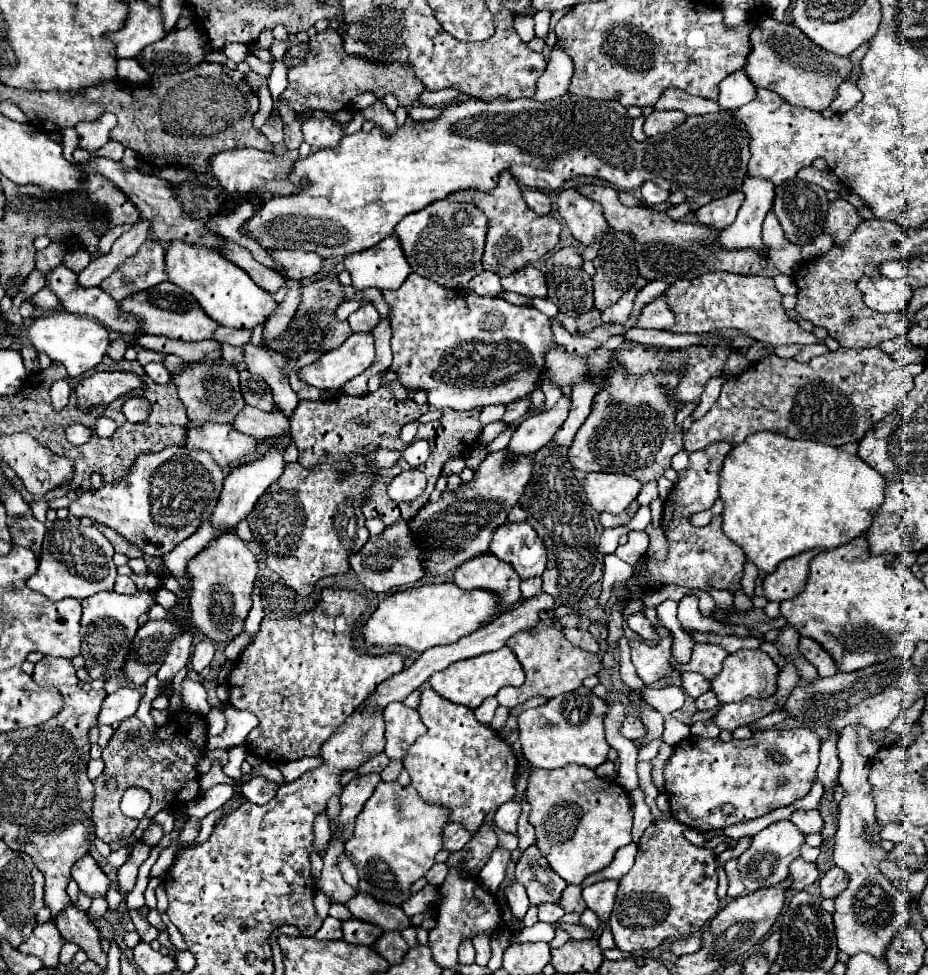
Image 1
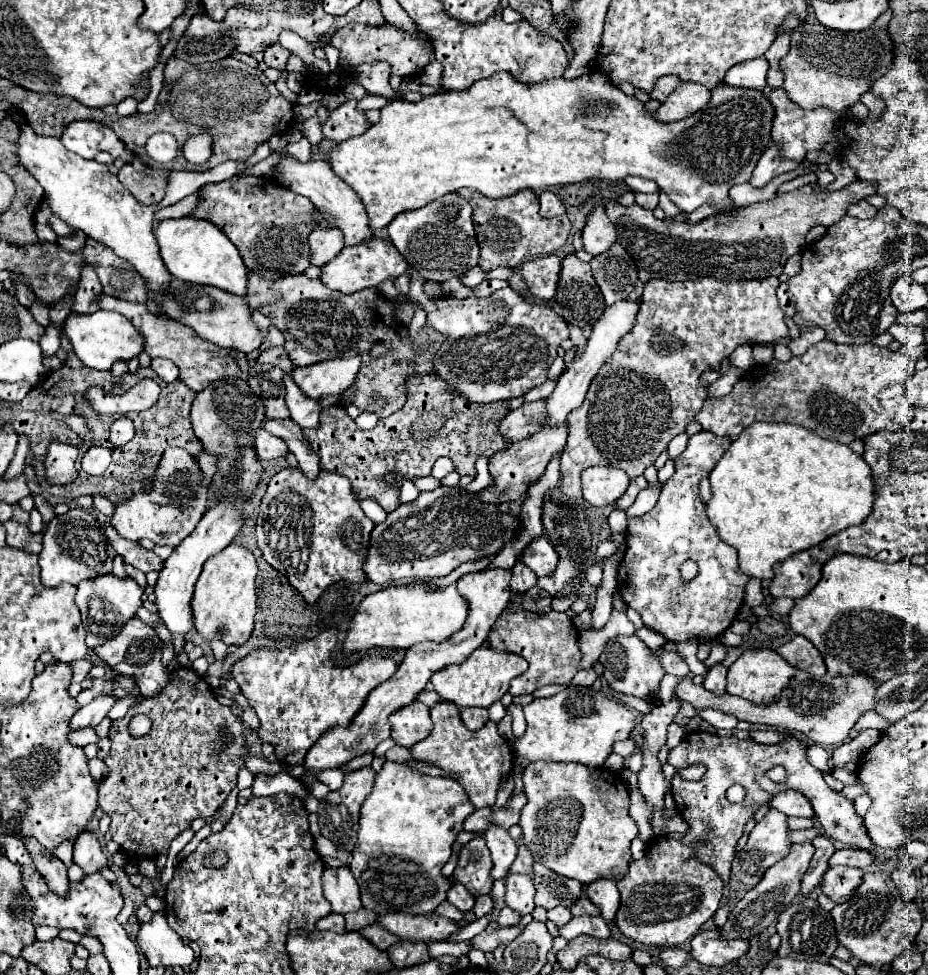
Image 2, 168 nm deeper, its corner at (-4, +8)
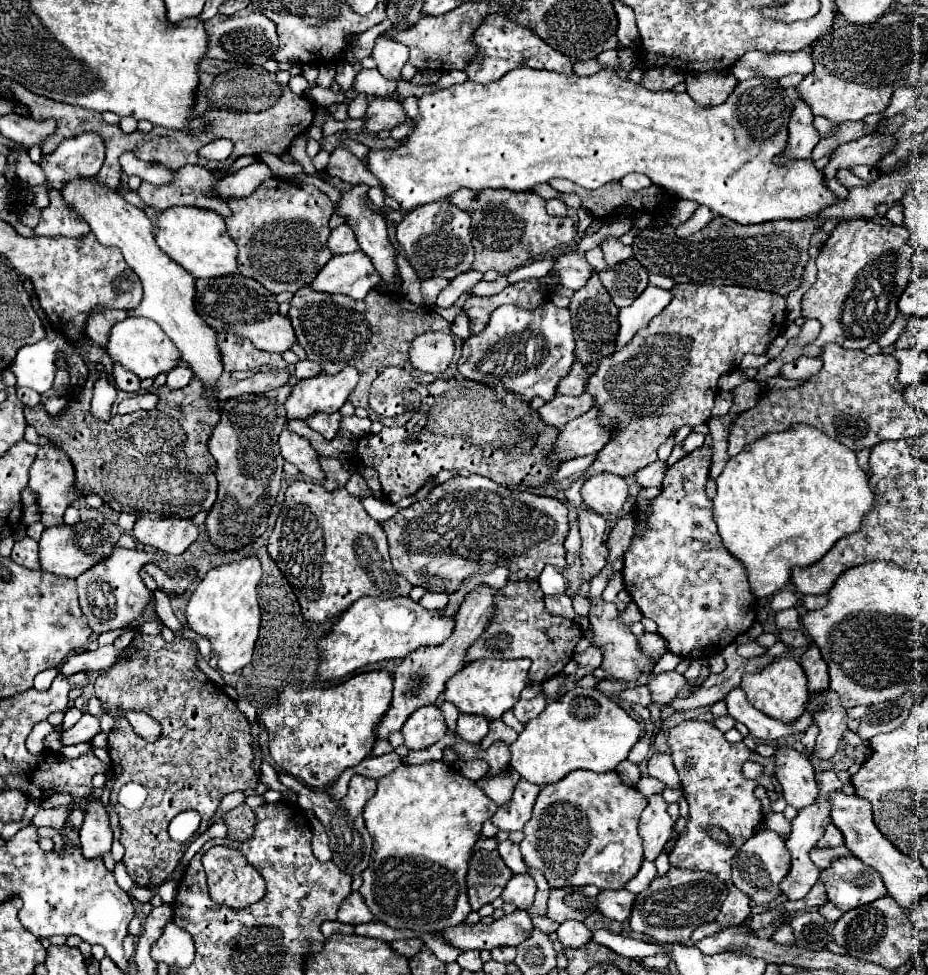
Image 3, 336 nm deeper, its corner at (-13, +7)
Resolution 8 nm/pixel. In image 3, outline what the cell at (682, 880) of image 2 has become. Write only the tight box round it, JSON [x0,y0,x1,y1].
[630,865,726,945]

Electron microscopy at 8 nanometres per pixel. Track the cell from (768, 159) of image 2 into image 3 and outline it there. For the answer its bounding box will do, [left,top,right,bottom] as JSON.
[774,99,820,165]

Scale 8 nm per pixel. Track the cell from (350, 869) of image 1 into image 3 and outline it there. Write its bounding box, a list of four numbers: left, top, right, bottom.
[312,819,332,861]

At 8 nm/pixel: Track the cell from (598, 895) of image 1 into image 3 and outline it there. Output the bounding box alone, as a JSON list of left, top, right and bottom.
[596,889,634,923]

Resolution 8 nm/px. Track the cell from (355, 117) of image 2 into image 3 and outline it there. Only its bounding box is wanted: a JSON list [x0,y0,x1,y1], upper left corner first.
[364,97,414,135]

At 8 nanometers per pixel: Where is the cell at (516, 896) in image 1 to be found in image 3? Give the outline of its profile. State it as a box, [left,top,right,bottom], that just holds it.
[502,873,536,909]

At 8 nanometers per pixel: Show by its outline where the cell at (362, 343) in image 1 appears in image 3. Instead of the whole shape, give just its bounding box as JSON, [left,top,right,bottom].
[286,367,360,419]

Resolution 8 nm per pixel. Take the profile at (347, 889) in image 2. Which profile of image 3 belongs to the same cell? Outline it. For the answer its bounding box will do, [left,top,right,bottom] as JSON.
[338,891,374,925]

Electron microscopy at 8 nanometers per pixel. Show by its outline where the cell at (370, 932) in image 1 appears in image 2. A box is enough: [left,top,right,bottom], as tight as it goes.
[361,926,401,950]

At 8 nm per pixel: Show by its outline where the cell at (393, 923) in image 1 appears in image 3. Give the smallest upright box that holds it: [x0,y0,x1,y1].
[436,909,532,951]

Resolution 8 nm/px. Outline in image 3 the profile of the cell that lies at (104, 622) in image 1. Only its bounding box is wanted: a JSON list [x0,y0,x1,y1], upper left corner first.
[76,547,166,635]

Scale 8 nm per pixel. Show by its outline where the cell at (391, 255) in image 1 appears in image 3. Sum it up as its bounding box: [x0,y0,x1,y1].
[310,251,382,299]

